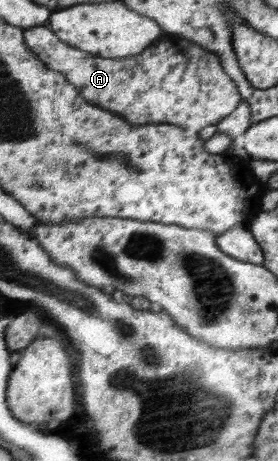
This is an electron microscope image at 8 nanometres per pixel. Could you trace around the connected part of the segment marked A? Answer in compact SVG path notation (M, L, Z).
M48 24L26 28L24 36L29 48L50 68L62 72L90 104L117 112L133 125L174 124L198 133L204 127L222 121L242 101L237 82L221 66L221 59L213 52L206 51L206 48L178 35L170 34L170 37L164 37L140 54L128 58L103 58L82 51L58 39Z

